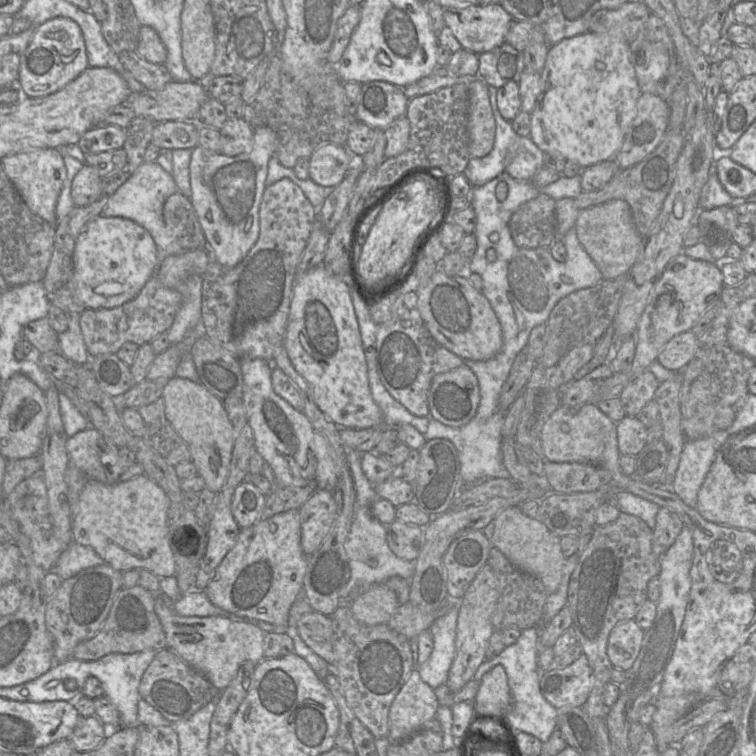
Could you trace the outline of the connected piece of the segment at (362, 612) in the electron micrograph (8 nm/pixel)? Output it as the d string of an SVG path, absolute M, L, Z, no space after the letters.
M380 583L370 586L359 595L350 609L361 624L374 626L387 623L399 606L396 593Z

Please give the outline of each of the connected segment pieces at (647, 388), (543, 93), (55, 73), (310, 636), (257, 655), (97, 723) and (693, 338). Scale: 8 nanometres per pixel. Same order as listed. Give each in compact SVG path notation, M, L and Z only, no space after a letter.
M649 369L630 382L619 396L625 415L636 417L641 409L654 399L659 385L659 381Z
M585 32L577 36L563 39L562 41L550 45L545 61L545 65L540 73L540 93L530 115L531 130L530 138L545 153L560 156L565 160L573 161L582 168L595 165L597 163L613 159L622 147L625 134L637 114L637 101L641 95L638 86L636 73L630 61L629 43L609 34L598 34Z
M56 17L38 26L20 60L19 82L25 96L39 98L55 93L89 67L80 26L66 17Z
M313 611L301 617L296 628L301 639L327 663L335 660L330 616Z
M161 592L155 594L155 612L165 632L168 649L204 675L219 691L227 688L244 662L258 664L265 658L265 633L256 624L218 616L181 617L174 611L173 603Z
M95 716L83 717L77 721L68 740L77 753L95 750L107 737L110 730Z
M686 331L673 337L661 350L660 364L676 372L682 372L693 358L698 346L698 337L692 331Z

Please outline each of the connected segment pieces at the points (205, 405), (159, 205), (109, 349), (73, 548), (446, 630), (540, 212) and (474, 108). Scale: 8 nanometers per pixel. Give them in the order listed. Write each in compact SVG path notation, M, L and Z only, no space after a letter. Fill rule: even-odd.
M177 376L165 382L162 398L166 418L187 444L198 475L202 477L208 489L218 493L227 479L234 447L234 428L223 402L210 393L201 382Z
M156 161L143 162L131 177L110 197L101 215L104 217L128 218L144 227L152 236L157 247L159 264L168 256L190 250L182 248L177 237L166 227L163 218L163 205L167 198L178 191L172 174L166 172Z
M154 275L135 298L118 307L85 309L80 314L80 327L89 355L116 354L127 342L137 346L151 343L172 326L181 303L181 293L165 287Z
M72 542L60 555L51 571L59 575L64 581L84 569L104 563L104 560L91 547Z
M451 602L449 610L435 620L429 632L433 639L433 650L426 662L419 666L420 677L431 688L446 684L453 663L456 647L458 602Z
M540 193L523 203L511 216L509 229L520 248L550 248L556 238L556 200Z
M479 77L470 79L469 95L469 153L471 157L482 158L493 149L496 123L490 104L488 85Z

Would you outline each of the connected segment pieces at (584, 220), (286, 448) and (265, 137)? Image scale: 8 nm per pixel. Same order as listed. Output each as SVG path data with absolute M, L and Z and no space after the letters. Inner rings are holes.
M620 199L581 210L575 224L580 244L597 265L603 279L627 275L638 259L642 237L638 233L630 206Z
M241 359L242 399L253 430L256 452L272 468L275 484L283 487L305 487L314 483L317 489L333 490L337 483L335 454L327 440L312 426L307 416L293 408L275 393L271 371L273 362L263 359Z
M267 126L254 129L253 146L249 152L237 156L226 156L220 152L211 152L201 146L192 149L190 160L191 203L198 216L200 225L210 244L213 257L221 265L235 267L248 254L259 237L259 208L268 173L268 161L274 155L278 145L276 133Z

